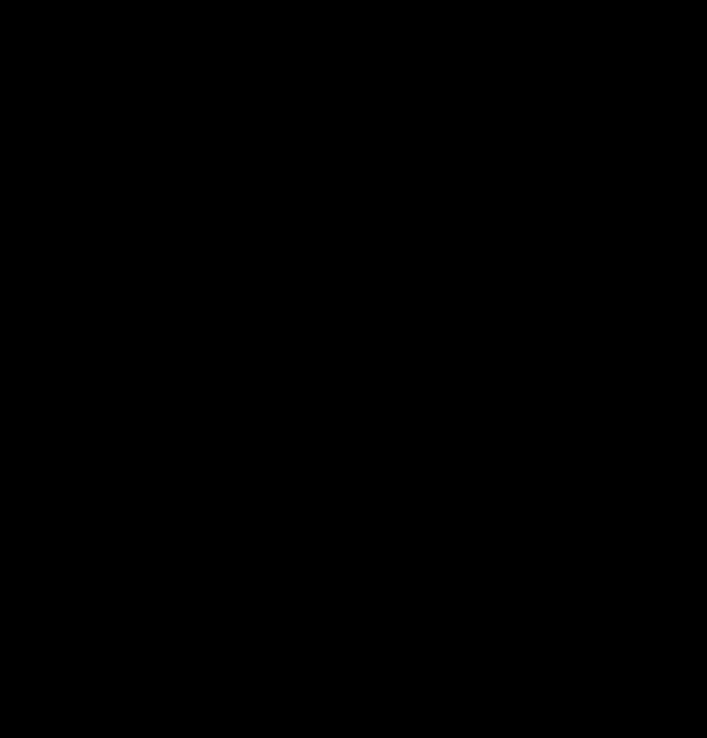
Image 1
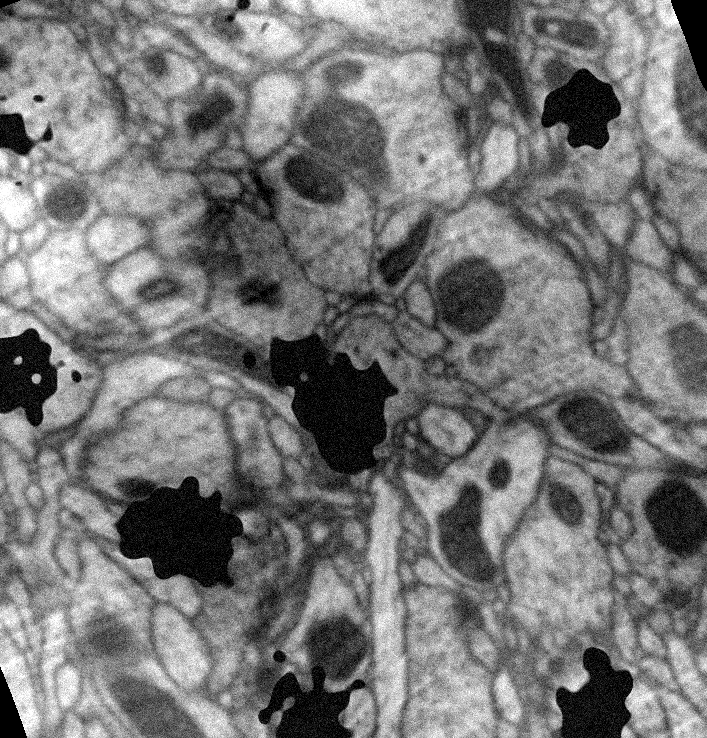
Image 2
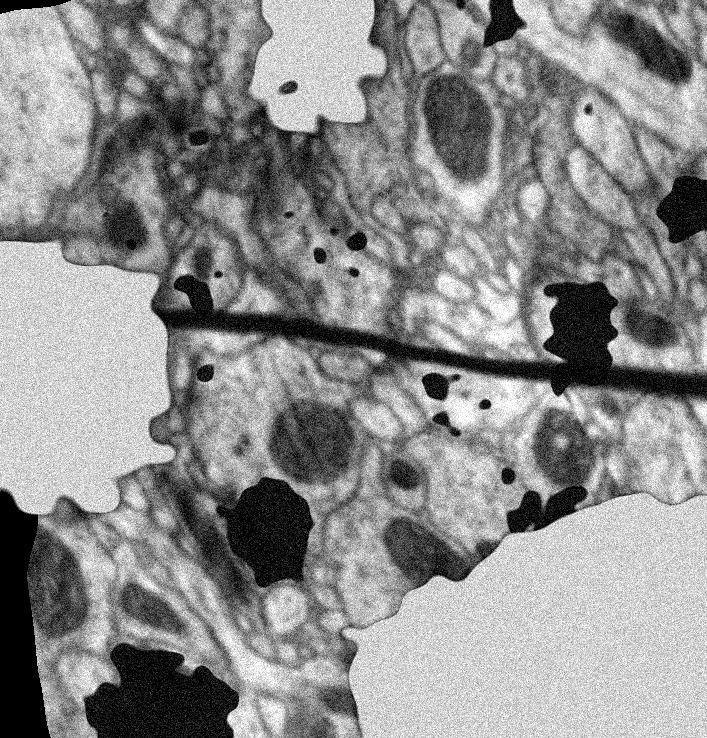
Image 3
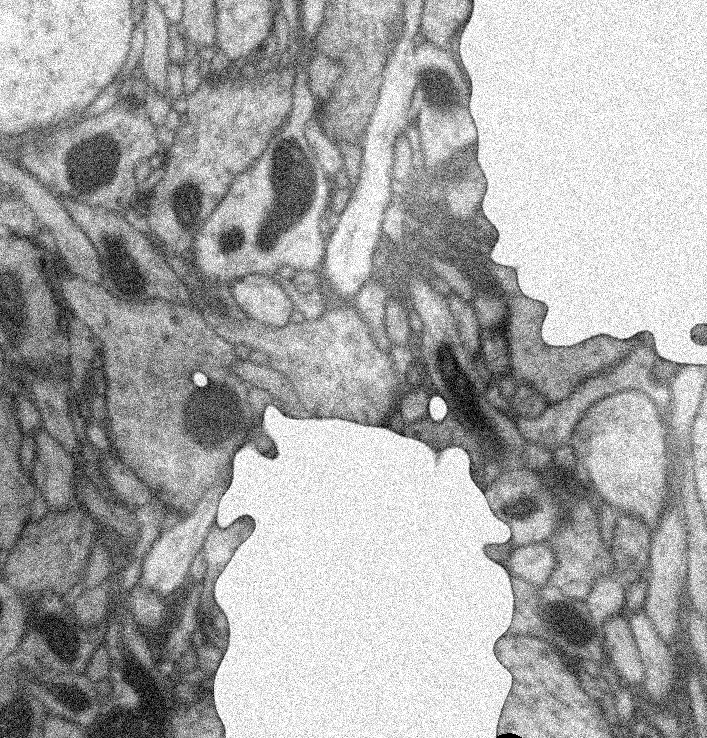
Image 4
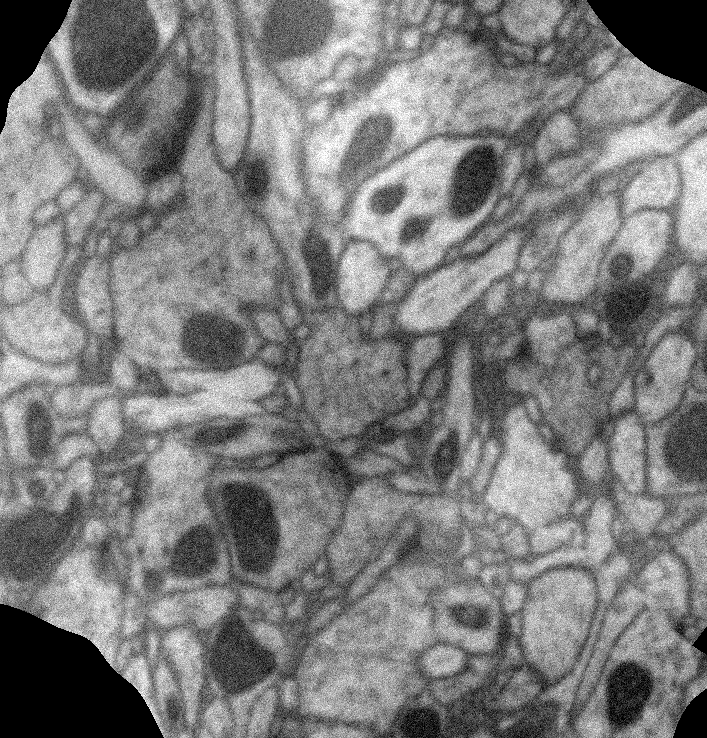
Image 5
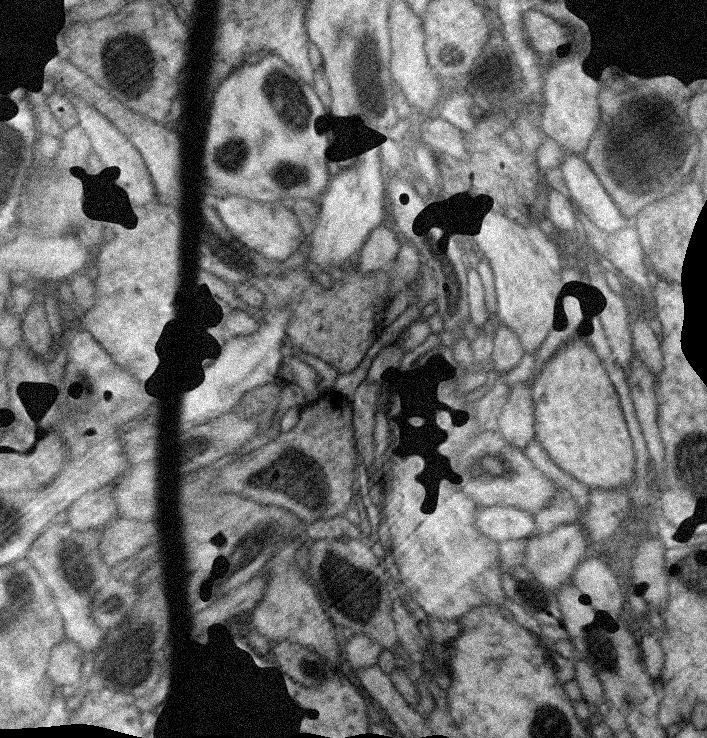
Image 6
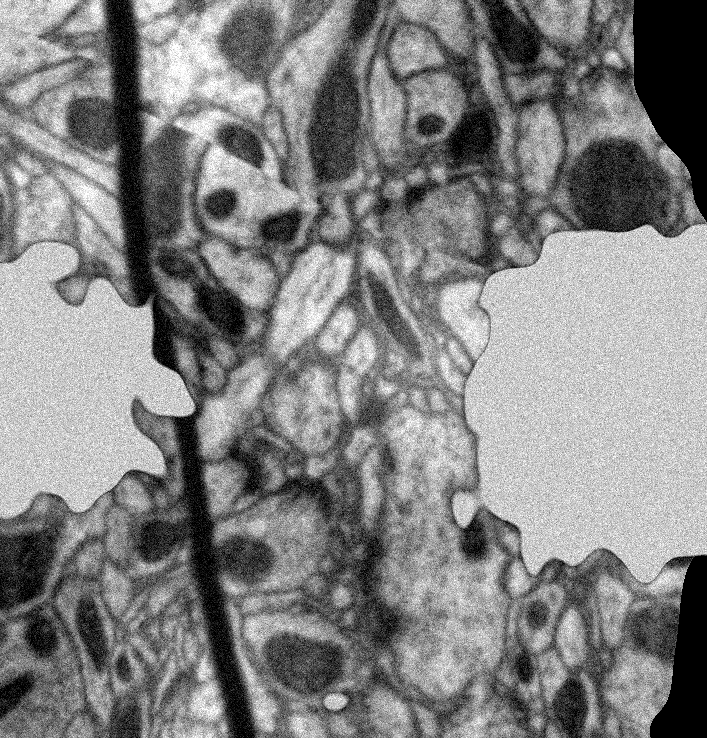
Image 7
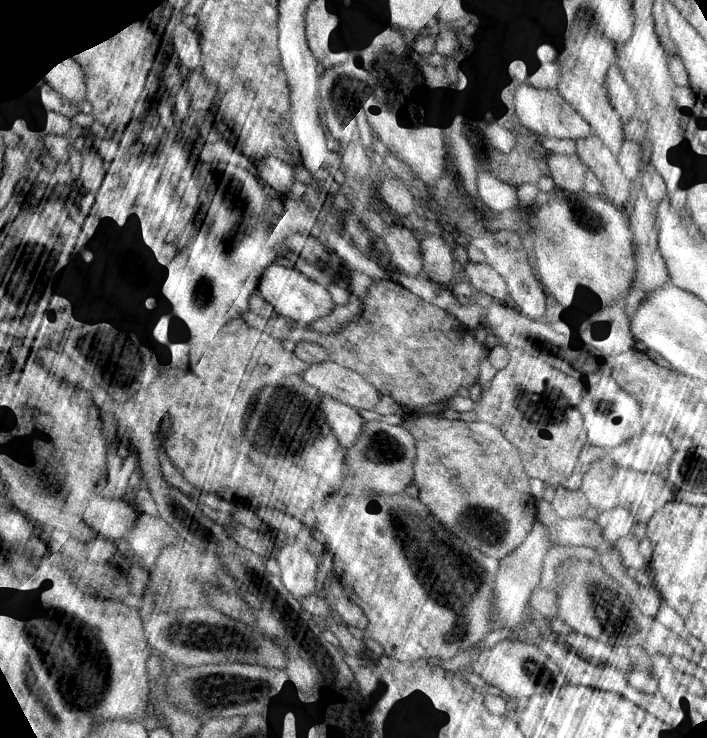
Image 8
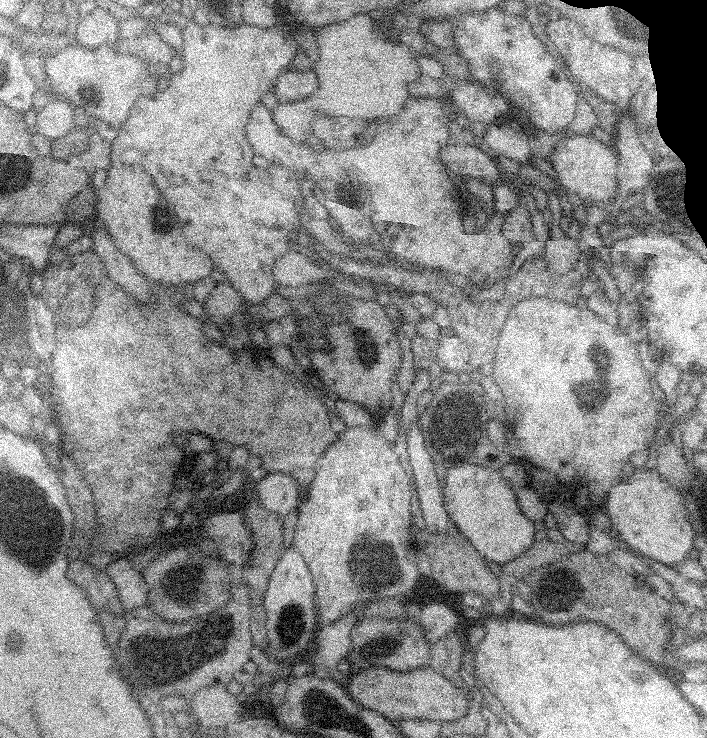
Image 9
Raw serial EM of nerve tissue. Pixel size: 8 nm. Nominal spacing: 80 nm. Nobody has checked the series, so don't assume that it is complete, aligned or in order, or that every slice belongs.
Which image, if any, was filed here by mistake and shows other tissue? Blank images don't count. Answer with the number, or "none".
9

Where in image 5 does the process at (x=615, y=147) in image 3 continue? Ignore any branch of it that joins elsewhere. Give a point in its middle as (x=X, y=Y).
(x=661, y=386)

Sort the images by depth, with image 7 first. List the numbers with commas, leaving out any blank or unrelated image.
7, 6, 5, 4, 2, 8, 3

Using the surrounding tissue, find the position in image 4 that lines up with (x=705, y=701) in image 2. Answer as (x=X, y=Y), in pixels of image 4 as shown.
(x=148, y=2)

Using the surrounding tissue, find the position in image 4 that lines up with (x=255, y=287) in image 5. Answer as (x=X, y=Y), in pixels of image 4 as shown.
(x=191, y=348)

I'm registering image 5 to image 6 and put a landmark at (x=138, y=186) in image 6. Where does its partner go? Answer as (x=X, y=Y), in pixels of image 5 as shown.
(x=233, y=156)

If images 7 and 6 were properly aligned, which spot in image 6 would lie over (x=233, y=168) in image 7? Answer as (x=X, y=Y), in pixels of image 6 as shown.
(x=248, y=108)

